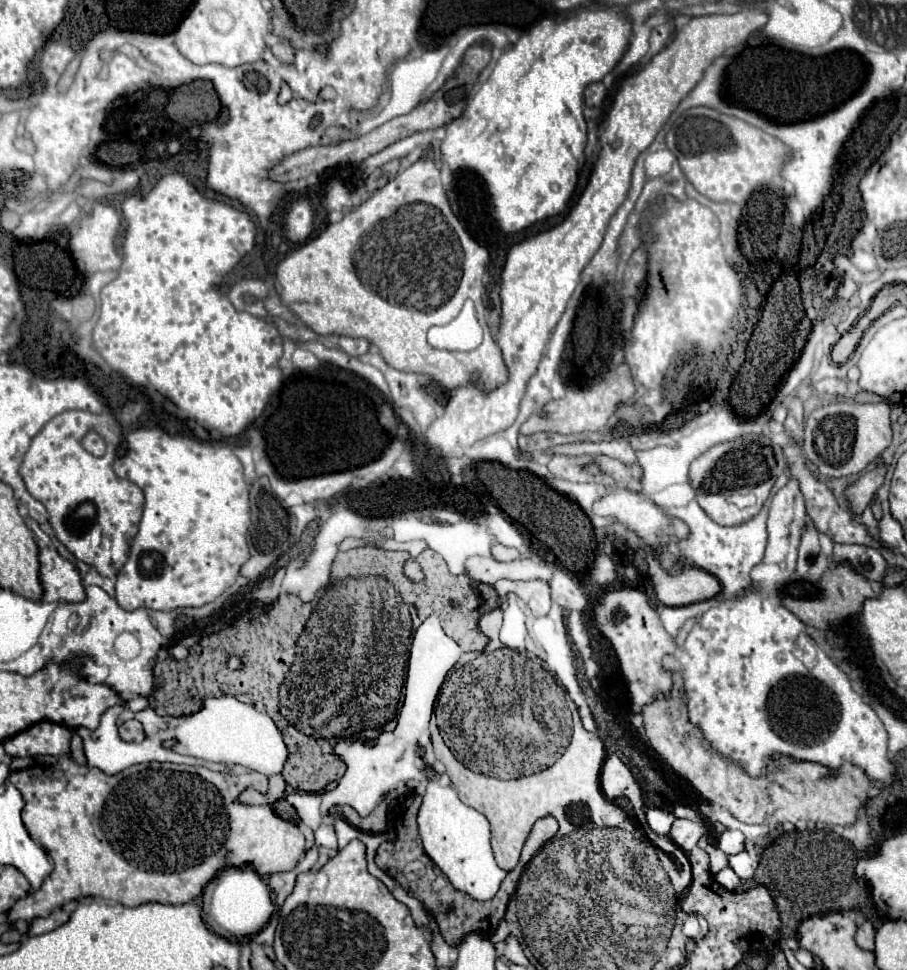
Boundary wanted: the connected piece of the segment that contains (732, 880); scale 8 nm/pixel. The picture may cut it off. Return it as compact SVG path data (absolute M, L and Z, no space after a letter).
M727 866L727 868L723 868L719 874L715 874L715 880L723 886L723 888L727 888L727 890L737 890L739 888L739 876L733 872L733 868L731 866Z

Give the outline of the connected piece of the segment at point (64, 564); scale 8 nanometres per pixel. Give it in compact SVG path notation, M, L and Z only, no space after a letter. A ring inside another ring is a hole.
M53 548L39 552L39 580L43 588L41 602L81 602L85 598L77 568L61 558Z

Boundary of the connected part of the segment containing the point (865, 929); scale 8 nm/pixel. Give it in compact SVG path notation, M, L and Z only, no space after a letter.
M865 920L865 924L859 926L855 940L857 940L857 944L859 944L861 948L865 948L865 950L873 950L873 938L875 938L873 922L871 922L871 920Z

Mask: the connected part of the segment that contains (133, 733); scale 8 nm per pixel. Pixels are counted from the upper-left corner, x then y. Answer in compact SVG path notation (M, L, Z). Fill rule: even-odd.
M127 720L119 726L119 738L127 740L127 742L141 742L141 740L145 740L145 730L143 730L141 722Z

